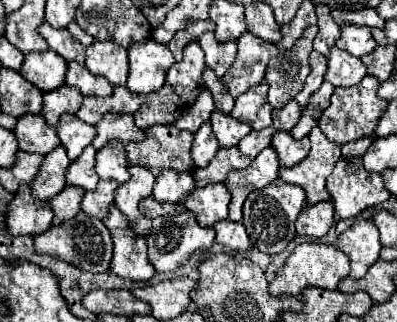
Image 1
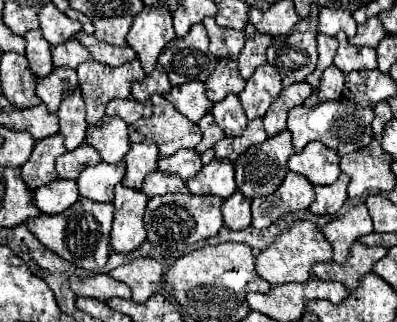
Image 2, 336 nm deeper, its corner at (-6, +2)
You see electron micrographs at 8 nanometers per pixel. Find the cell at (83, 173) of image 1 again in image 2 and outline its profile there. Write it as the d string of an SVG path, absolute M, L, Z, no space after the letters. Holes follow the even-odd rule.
M84 141L78 149L68 151L68 153L64 153L64 155L58 157L56 171L58 171L58 177L60 179L76 179L84 167L96 165L100 161L102 159L100 159L98 151Z

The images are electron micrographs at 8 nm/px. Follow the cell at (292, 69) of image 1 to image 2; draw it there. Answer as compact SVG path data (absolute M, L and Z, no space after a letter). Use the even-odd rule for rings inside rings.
M312 5L310 15L300 19L286 37L272 37L268 47L268 63L280 71L284 87L304 81L306 75L316 69L318 9L318 5Z

